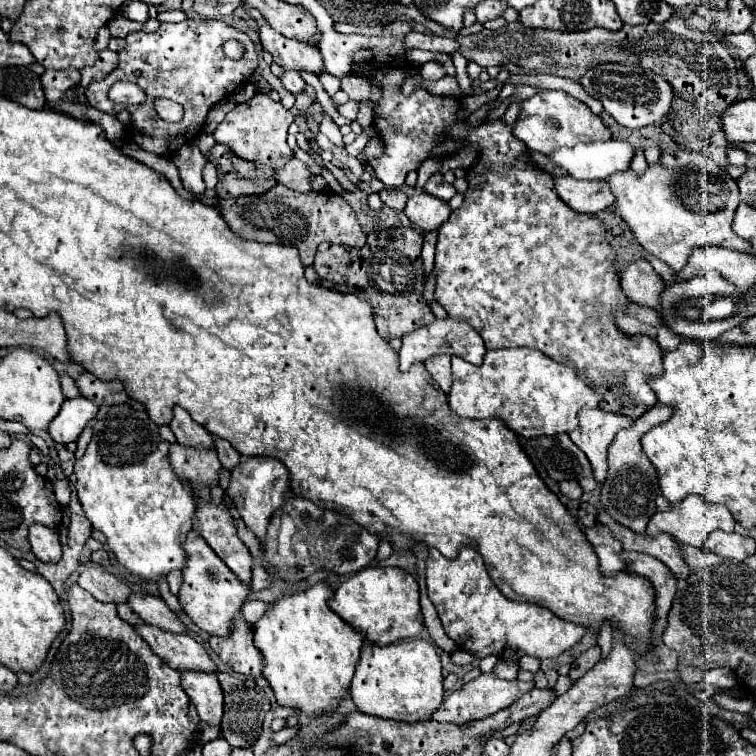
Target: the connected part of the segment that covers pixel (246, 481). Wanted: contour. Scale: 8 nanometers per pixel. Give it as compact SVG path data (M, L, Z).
M249 456L249 458L243 458L239 468L235 468L235 472L231 472L231 484L229 484L227 494L233 500L235 508L239 510L247 528L257 538L263 538L267 532L269 518L273 516L275 510L279 510L283 506L285 496L289 494L287 468L279 460L271 457Z

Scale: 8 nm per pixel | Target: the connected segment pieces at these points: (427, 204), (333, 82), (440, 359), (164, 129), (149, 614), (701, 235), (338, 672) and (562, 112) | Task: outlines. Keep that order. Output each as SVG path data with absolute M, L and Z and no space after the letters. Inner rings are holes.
M421 192L407 200L405 214L415 226L423 228L423 232L437 232L451 214L451 208L447 202Z
M322 72L318 78L329 96L333 96L340 89L341 80L333 75Z
M433 356L431 360L425 360L425 368L437 382L437 386L449 394L451 390L451 358L449 356Z
M187 18L179 24L161 24L155 32L133 32L125 40L127 50L119 52L119 66L107 78L103 78L101 82L93 82L85 90L87 102L93 108L111 116L117 116L121 110L129 110L133 128L127 130L127 134L131 136L129 140L135 142L139 148L165 158L173 158L183 144L193 142L199 136L207 112L217 102L229 98L239 86L249 82L259 60L251 38L245 32L239 32L221 20ZM227 40L237 40L239 44L243 44L245 52L241 60L231 60L225 56L223 44ZM119 80L129 80L141 86L147 92L147 100L139 106L111 102L107 92ZM157 98L169 98L173 102L179 102L185 110L183 120L177 124L163 122L155 112Z
M131 596L129 606L133 608L133 612L137 612L147 624L157 626L165 632L181 632L181 634L189 634L187 626L179 620L179 616L157 596Z
M685 150L671 152L669 158L667 154L663 154L659 164L649 166L649 170L643 176L635 176L633 170L627 170L627 172L617 172L615 176L607 178L607 182L611 184L611 192L615 194L615 204L613 204L615 210L629 224L639 244L647 252L657 256L659 260L667 262L677 272L687 264L691 250L697 246L699 248L701 246L723 246L723 248L731 248L737 252L753 252L751 244L739 238L731 228L735 210L739 206L739 192L737 192L735 180L727 172L723 172L719 166L715 166L713 160L705 158L703 154L685 152Z
M315 584L307 592L279 598L253 628L255 648L259 648L263 656L263 678L273 688L277 704L283 708L297 708L307 716L323 716L337 710L351 686L365 640L363 632L351 628L329 608L329 598L333 598L333 590L327 584Z
M543 90L529 100L523 100L523 110L519 114L517 124L513 126L513 134L527 144L529 150L541 154L553 154L557 148L571 148L581 142L597 142L597 140L611 140L609 128L603 120L591 112L591 108L573 96L561 90Z

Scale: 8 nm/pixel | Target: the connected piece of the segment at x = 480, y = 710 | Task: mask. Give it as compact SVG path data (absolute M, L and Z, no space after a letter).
M493 672L491 674L481 674L479 678L463 684L461 690L449 694L439 710L435 710L433 718L437 722L451 722L451 724L463 724L479 718L487 718L499 710L509 708L515 700L519 700L523 694L533 690L533 682L521 682L521 680L501 680Z

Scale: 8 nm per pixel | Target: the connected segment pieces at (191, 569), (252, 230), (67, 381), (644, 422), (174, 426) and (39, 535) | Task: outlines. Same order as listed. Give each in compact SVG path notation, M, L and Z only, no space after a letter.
M191 530L187 534L187 540L183 542L183 550L187 552L187 564L183 566L183 584L179 590L179 602L183 612L205 632L215 636L227 636L231 620L235 612L241 610L243 600L249 594L249 588L237 580L237 576L225 566L225 562L215 556L211 546L203 540L203 536L197 530Z
M275 184L269 192L259 196L241 196L231 200L221 200L221 214L227 224L235 230L235 226L243 226L243 236L259 240L259 242L277 242L291 244L299 250L301 262L305 266L313 264L313 254L321 242L343 244L343 246L363 246L365 234L355 220L351 206L343 200L343 196L335 192L297 192L283 184Z
M61 376L59 380L61 380L61 390L63 390L65 398L77 398L79 396L79 390L75 388L75 382L69 376Z
M657 402L643 416L639 416L639 420L635 420L635 424L629 430L621 430L615 436L613 444L609 446L609 474L601 488L601 504L605 506L605 510L609 512L609 516L613 520L617 520L619 524L623 524L635 532L645 532L645 526L649 522L649 510L657 510L655 498L661 494L657 470L641 448L641 436L645 432L649 432L651 428L655 428L657 424L667 422L671 418L671 414L673 414L673 410L669 406Z
M183 408L173 410L175 418L171 422L171 430L177 436L177 442L181 446L191 446L191 448L215 448L213 436L199 424L193 424L191 416Z
M33 524L29 528L29 542L31 542L31 552L41 560L41 562L59 562L61 560L61 544L59 544L59 534L43 524Z

